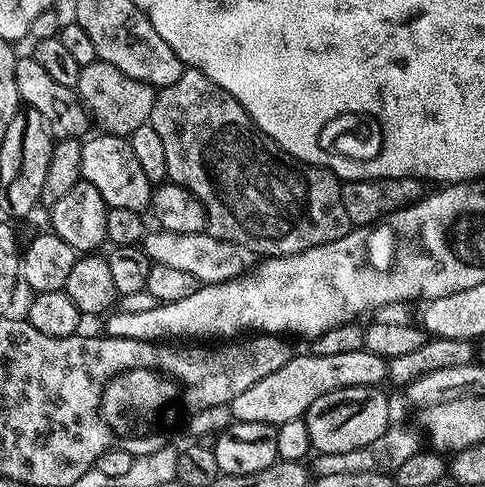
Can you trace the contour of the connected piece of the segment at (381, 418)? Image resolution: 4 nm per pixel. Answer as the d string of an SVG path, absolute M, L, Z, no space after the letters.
M379 387L343 388L322 394L302 419L310 430L310 442L317 453L346 454L346 450L359 450L370 442L382 438L389 428L388 396Z

